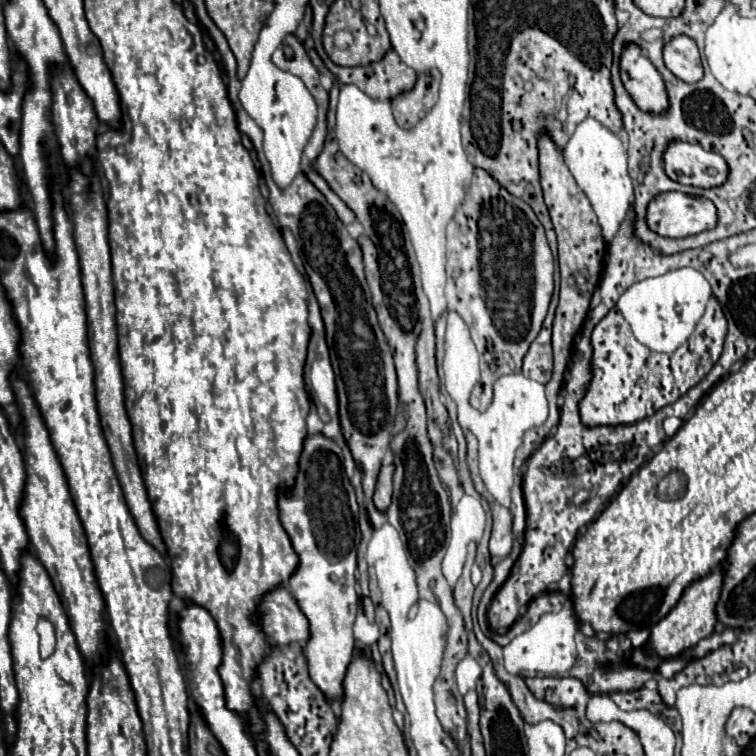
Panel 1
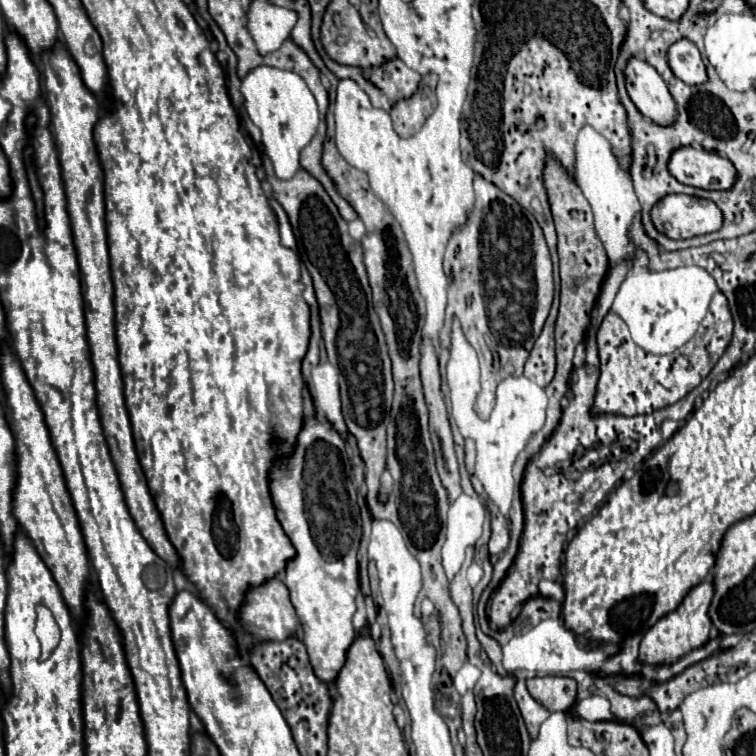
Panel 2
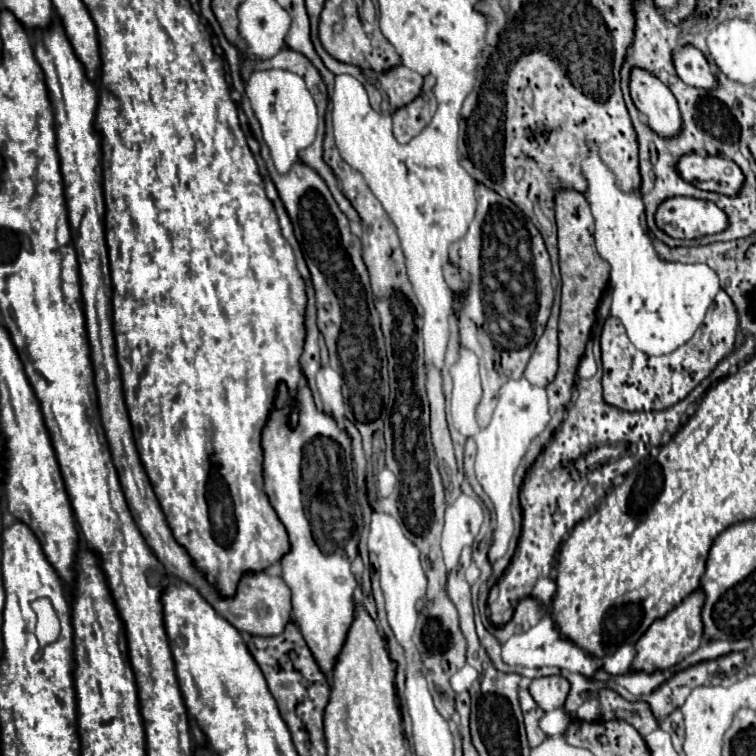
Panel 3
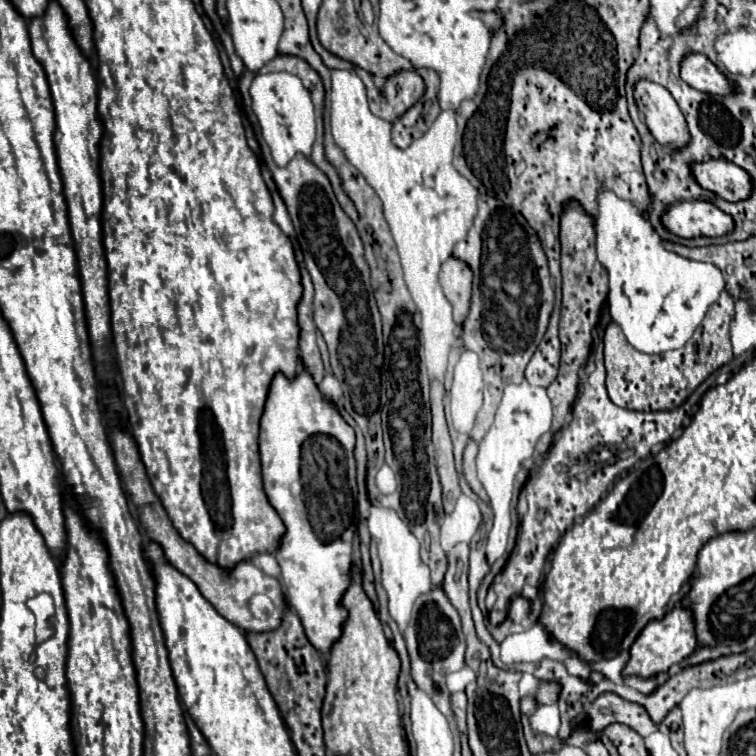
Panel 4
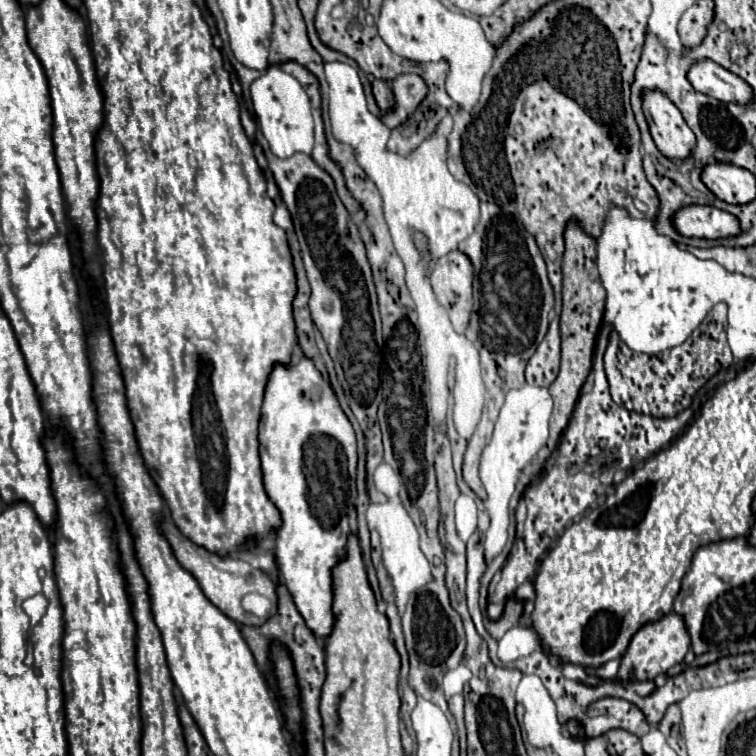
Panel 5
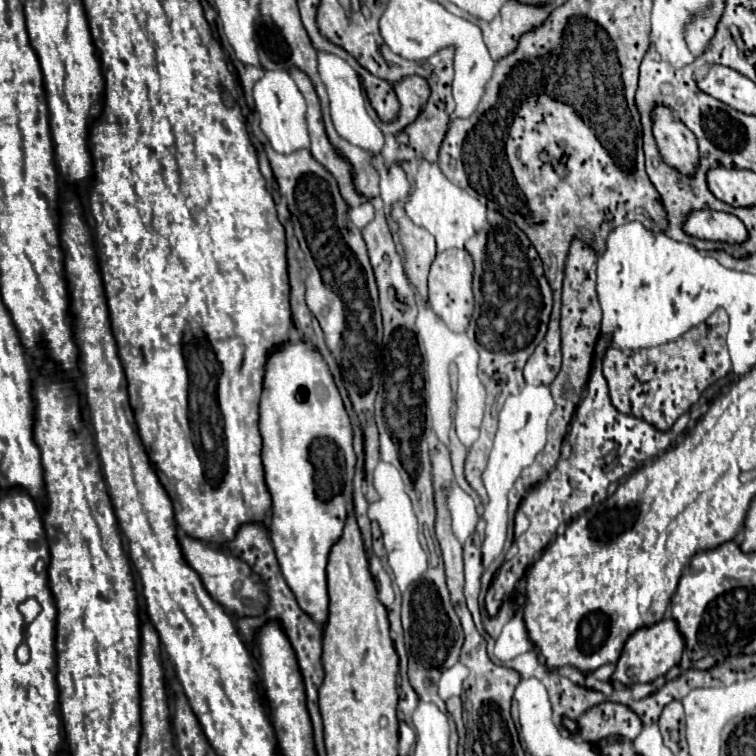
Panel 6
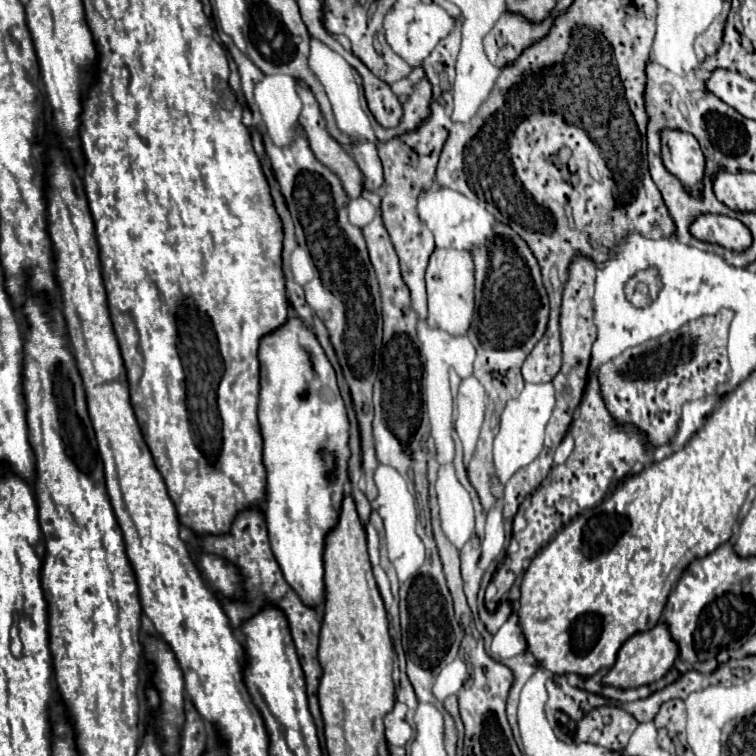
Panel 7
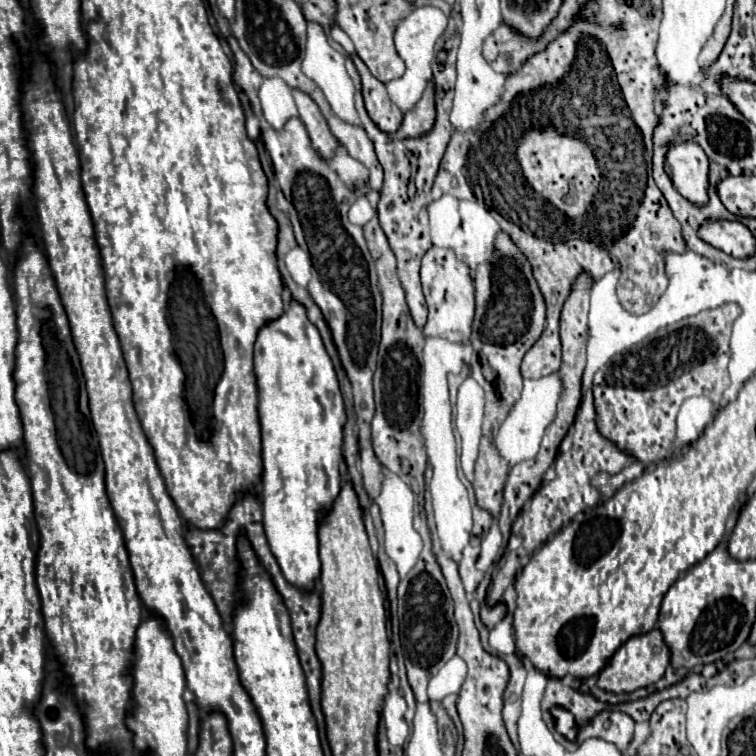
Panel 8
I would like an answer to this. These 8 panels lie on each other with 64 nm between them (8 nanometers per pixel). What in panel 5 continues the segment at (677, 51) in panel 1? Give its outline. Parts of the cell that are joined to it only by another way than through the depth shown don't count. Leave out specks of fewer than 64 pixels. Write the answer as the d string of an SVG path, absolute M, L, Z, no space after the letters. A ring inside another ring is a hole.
M708 58L694 62L690 66L686 78L694 86L694 90L708 94L722 102L744 104L752 98L752 90L748 88L748 84L742 78L724 70L722 66L718 66L716 62L712 62Z

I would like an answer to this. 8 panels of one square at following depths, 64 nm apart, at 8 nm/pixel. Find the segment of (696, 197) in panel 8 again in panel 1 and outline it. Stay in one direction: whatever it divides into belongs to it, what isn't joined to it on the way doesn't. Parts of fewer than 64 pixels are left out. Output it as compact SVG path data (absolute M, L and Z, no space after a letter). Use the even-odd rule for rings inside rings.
M626 44L620 56L620 76L626 92L646 112L664 112L668 108L668 96L664 82L654 64L642 54L638 44Z

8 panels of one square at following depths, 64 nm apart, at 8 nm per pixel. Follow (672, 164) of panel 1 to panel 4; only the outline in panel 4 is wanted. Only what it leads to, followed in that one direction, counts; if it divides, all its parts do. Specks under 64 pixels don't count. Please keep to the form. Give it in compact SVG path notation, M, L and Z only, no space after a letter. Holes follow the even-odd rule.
M724 158L692 162L690 172L704 190L710 190L724 200L736 202L750 196L750 176L734 162Z

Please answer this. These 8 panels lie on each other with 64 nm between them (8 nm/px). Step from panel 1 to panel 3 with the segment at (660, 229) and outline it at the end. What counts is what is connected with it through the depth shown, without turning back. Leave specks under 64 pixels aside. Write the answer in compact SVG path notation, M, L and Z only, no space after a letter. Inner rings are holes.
M674 196L656 210L656 226L672 238L700 238L722 232L728 224L726 214L708 200Z

